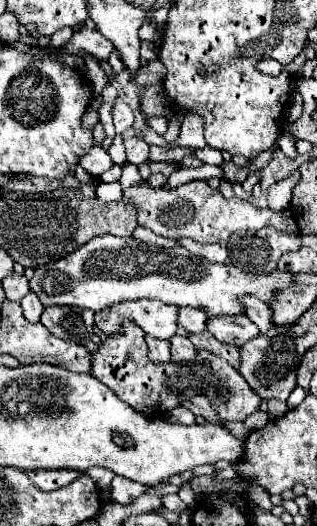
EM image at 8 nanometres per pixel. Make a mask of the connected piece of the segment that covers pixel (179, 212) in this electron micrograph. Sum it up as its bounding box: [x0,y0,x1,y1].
[123,181,299,243]

